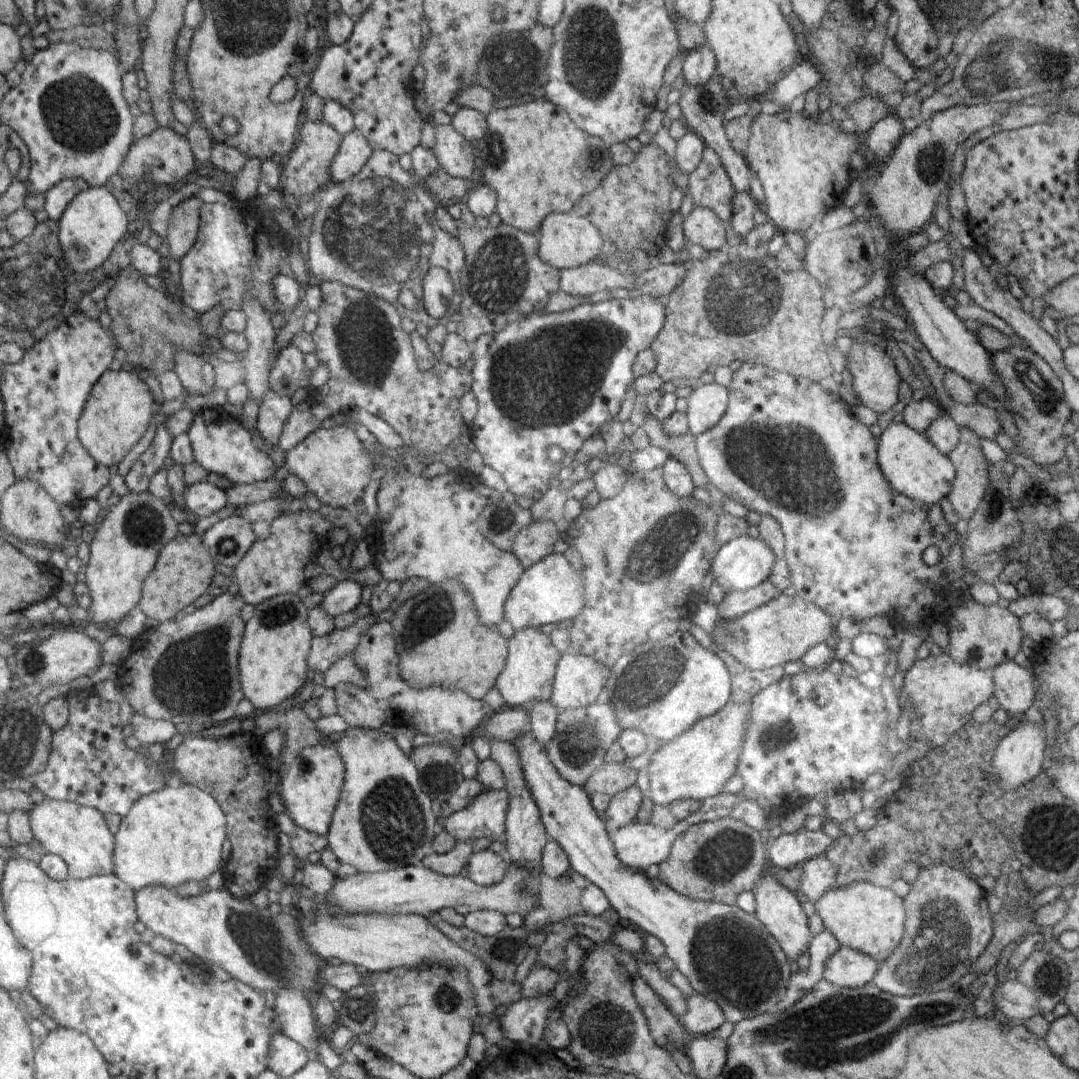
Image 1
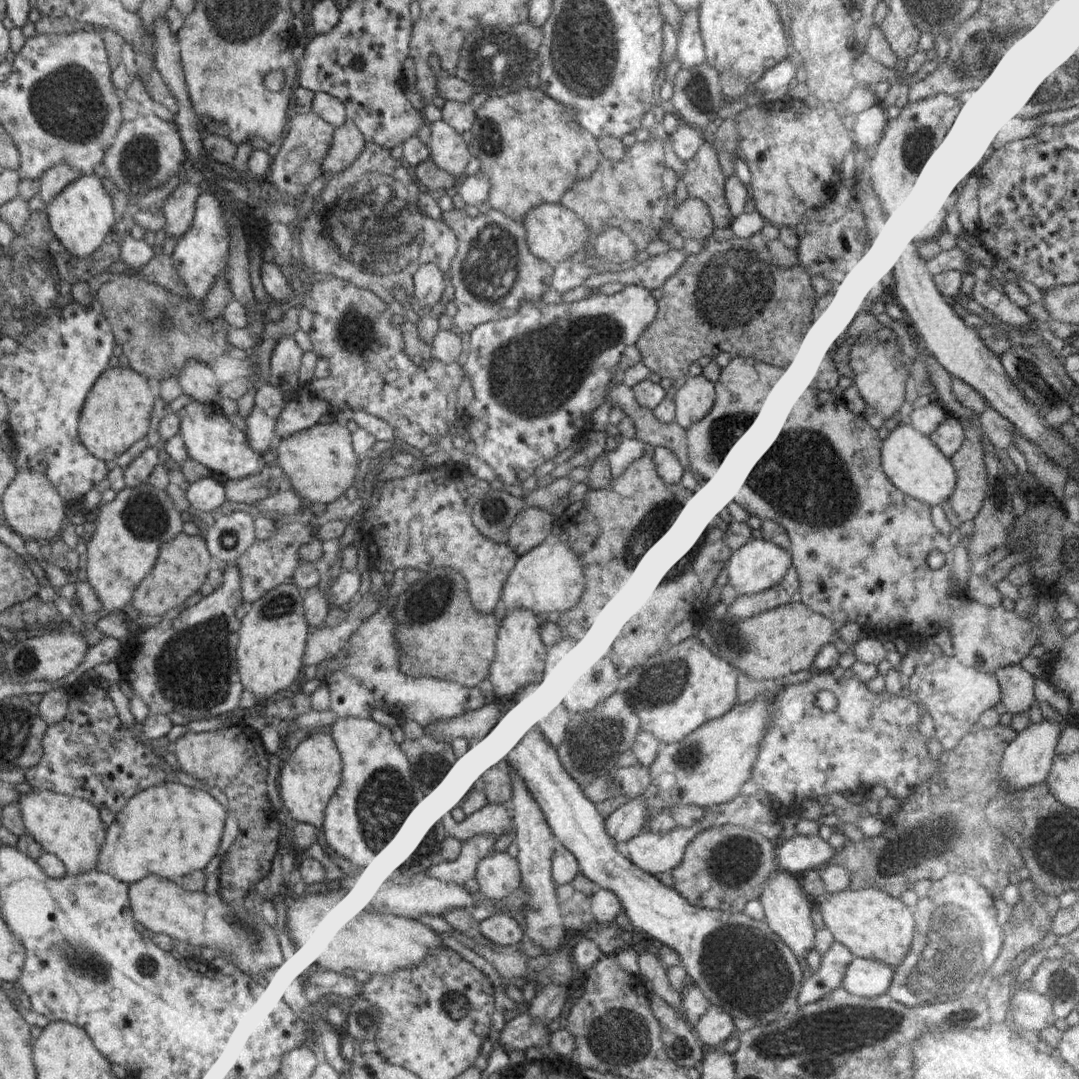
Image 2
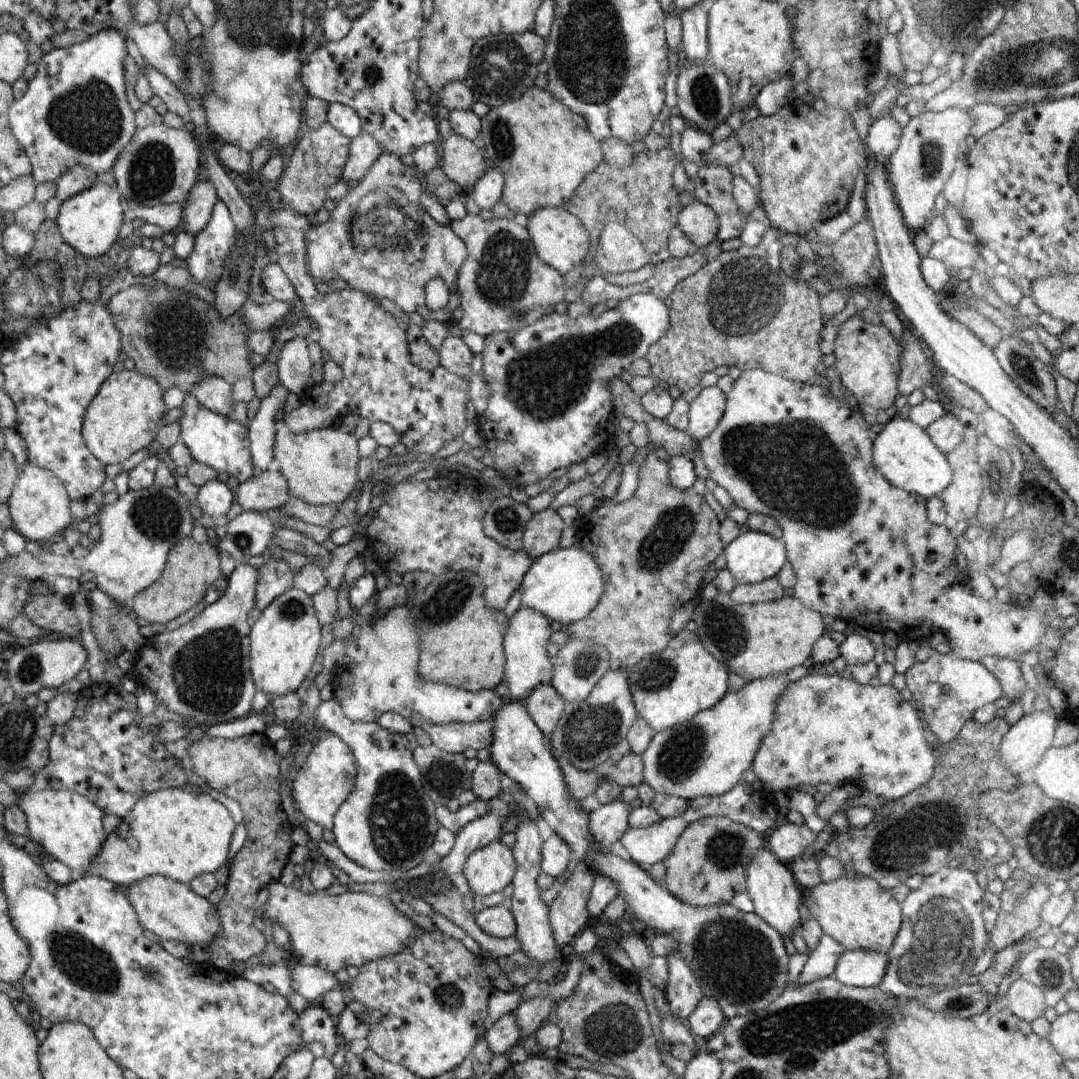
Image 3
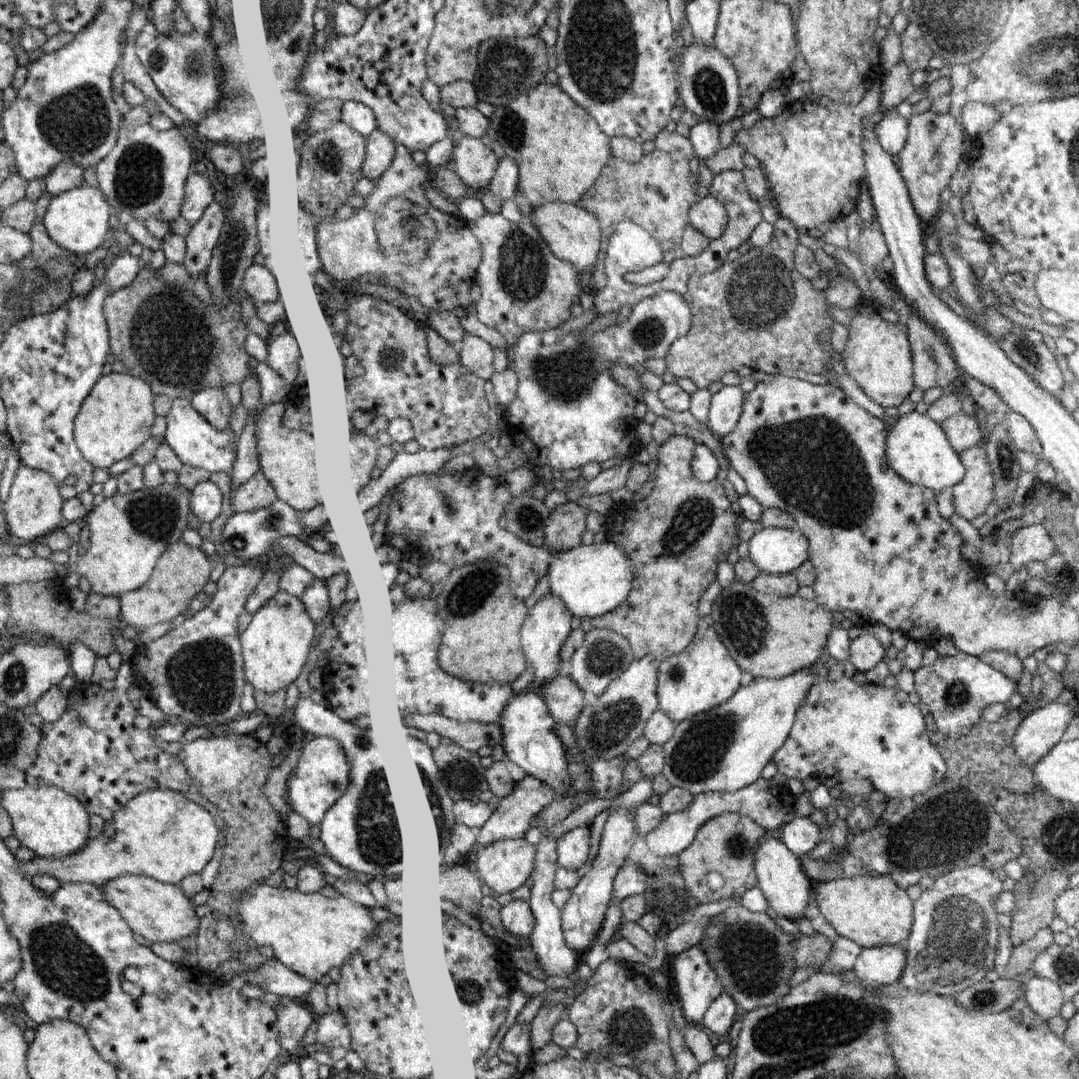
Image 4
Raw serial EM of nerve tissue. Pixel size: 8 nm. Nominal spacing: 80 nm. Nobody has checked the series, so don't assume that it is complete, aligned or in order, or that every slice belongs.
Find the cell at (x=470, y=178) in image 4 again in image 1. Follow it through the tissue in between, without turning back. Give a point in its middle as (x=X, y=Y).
(x=455, y=152)

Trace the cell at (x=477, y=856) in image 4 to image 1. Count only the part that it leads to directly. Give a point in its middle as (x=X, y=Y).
(x=488, y=868)

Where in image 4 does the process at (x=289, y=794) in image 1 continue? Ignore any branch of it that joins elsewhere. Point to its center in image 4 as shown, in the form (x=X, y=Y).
(x=321, y=780)

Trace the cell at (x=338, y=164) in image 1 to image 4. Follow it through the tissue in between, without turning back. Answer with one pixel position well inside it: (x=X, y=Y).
(x=382, y=150)

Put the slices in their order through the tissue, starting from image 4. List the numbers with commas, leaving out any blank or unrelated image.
4, 3, 2, 1

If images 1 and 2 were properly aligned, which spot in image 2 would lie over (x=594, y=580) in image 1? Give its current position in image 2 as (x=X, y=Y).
(x=584, y=572)

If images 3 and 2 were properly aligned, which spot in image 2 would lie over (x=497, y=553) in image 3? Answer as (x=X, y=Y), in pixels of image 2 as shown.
(x=488, y=545)

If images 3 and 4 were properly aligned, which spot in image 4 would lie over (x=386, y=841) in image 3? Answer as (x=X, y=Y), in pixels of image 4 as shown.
(x=370, y=844)

